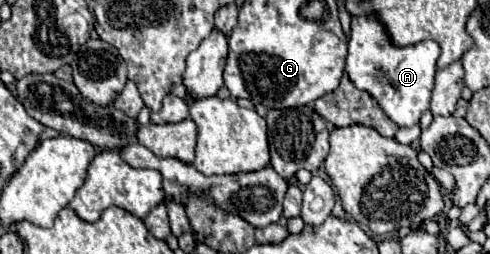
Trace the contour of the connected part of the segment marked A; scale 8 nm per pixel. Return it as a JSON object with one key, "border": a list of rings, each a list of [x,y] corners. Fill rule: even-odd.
{"border":[[[353,17],[347,75],[351,83],[375,97],[379,107],[397,127],[413,127],[429,109],[429,97],[435,77],[435,61],[441,49],[435,41],[421,41],[409,47],[395,47],[377,19]]]}

